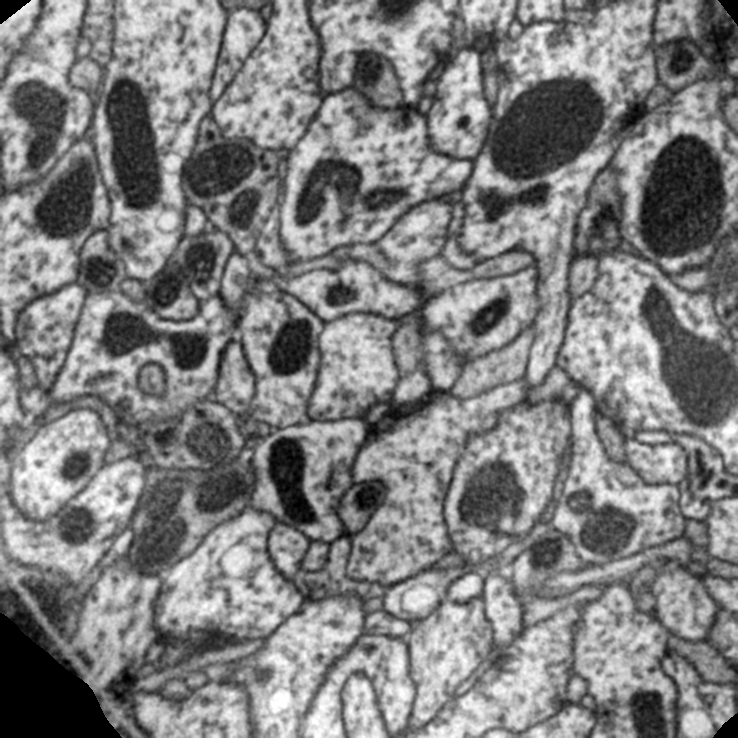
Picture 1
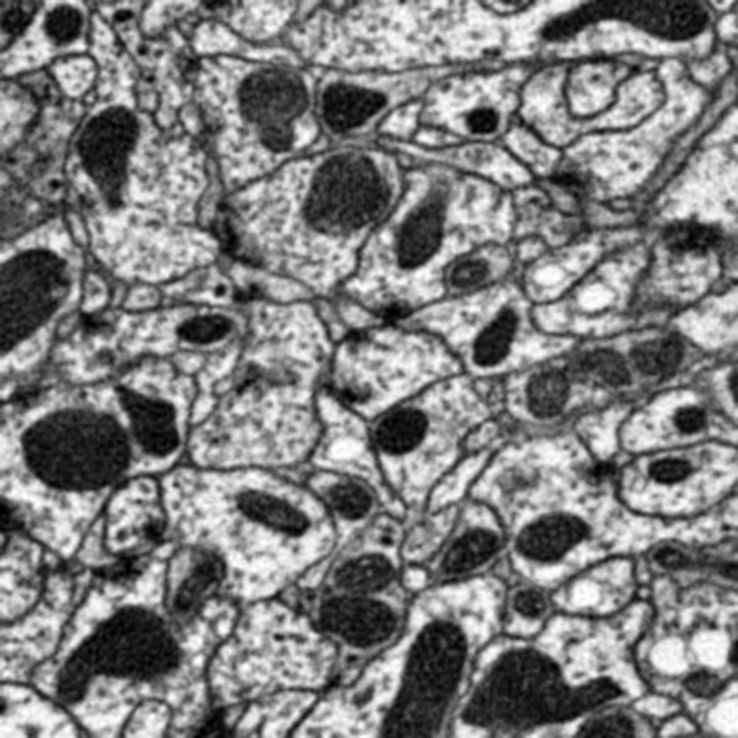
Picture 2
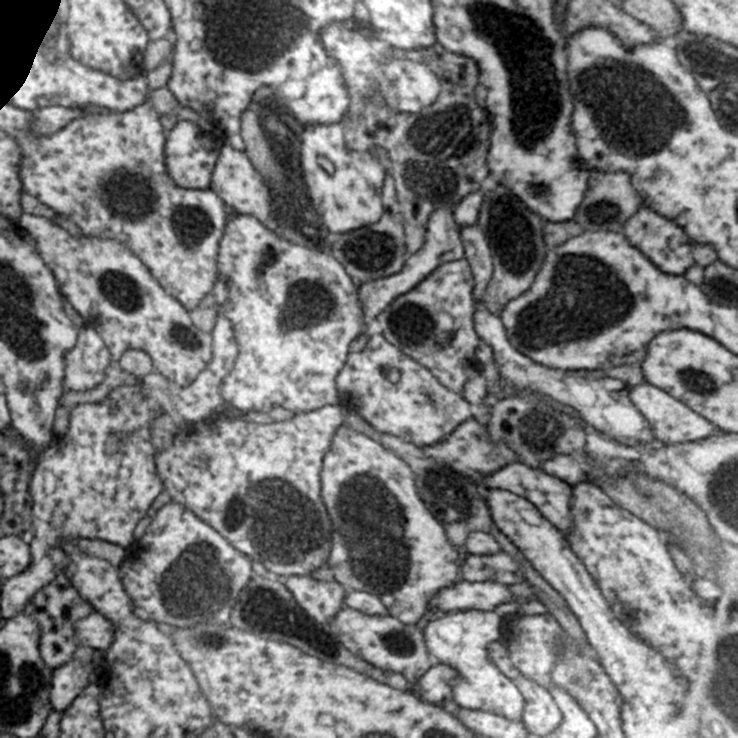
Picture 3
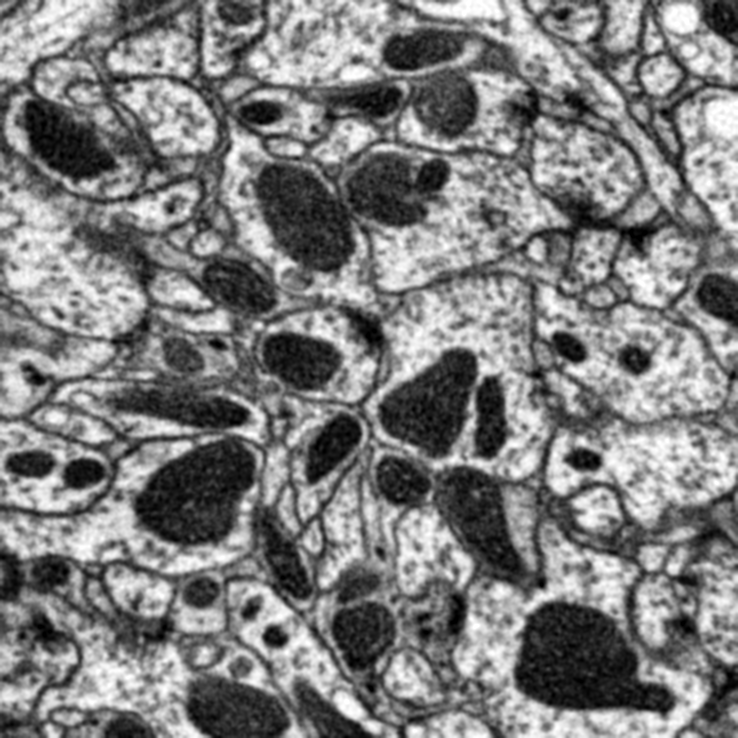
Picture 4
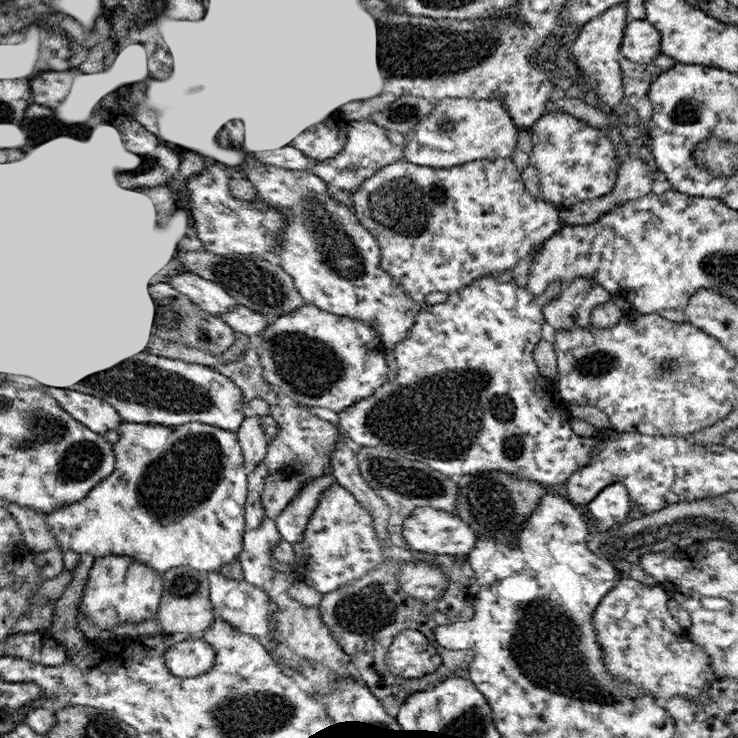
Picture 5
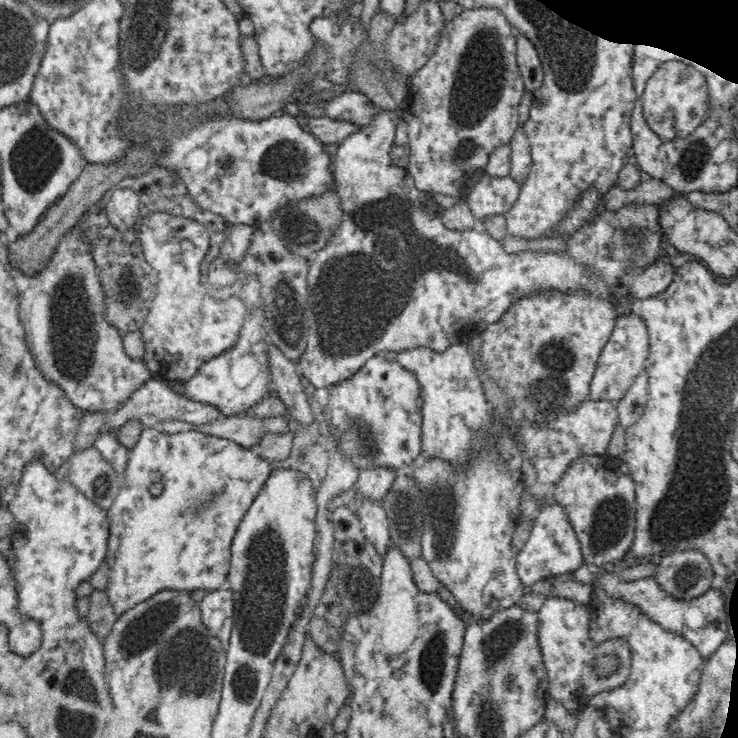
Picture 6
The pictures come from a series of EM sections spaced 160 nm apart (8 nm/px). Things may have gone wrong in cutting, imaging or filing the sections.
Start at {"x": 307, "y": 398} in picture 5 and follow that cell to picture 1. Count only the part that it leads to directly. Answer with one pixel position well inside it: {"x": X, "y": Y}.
{"x": 358, "y": 367}

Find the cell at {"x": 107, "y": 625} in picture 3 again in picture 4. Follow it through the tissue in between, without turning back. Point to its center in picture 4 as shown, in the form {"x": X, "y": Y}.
{"x": 574, "y": 22}

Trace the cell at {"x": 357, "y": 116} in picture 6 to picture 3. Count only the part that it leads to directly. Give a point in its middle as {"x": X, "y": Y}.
{"x": 189, "y": 154}

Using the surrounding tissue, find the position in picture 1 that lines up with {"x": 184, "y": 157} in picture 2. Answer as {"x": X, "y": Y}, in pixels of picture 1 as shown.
{"x": 637, "y": 429}

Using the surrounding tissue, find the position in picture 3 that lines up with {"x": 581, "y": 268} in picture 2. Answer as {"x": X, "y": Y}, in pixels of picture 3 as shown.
{"x": 539, "y": 536}

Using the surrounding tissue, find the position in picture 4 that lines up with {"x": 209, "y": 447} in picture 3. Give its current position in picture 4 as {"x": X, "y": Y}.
{"x": 494, "y": 231}

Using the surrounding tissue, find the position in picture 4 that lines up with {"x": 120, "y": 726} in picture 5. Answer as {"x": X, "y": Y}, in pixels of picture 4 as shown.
{"x": 131, "y": 725}

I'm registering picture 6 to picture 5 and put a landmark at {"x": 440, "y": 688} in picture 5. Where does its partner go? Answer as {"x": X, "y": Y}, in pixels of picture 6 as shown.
{"x": 70, "y": 194}

